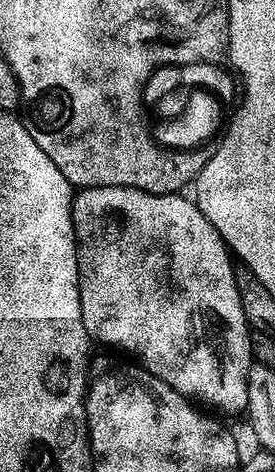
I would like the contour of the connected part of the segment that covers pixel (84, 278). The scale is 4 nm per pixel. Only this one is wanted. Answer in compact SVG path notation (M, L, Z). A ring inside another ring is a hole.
M88 186L79 189L72 204L73 239L78 243L78 291L80 292L80 312L82 323L95 343L103 342L114 350L135 354L142 369L152 376L164 380L176 392L201 404L203 407L215 406L226 414L241 415L248 400L248 372L252 365L252 331L246 325L244 308L240 308L240 294L236 292L232 255L226 241L212 228L212 224L200 212L198 203L181 193L153 194L136 188L123 186Z

